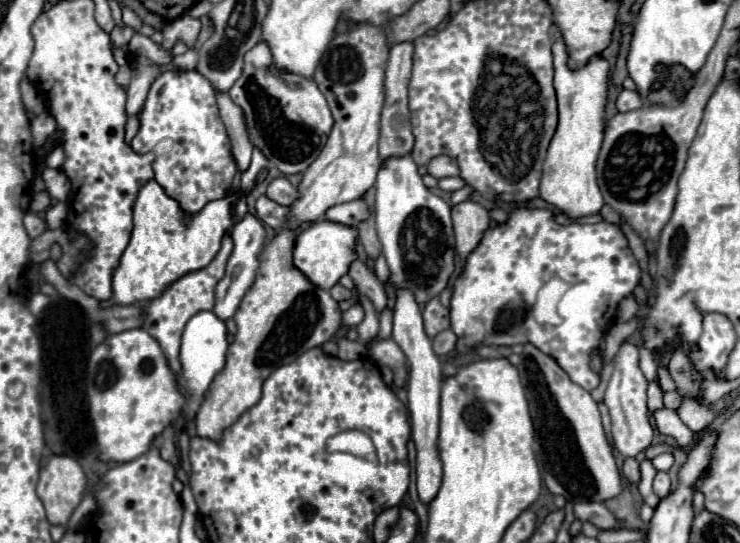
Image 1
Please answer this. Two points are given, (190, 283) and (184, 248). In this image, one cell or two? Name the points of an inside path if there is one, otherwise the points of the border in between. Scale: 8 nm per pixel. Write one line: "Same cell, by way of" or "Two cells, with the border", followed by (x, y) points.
Two cells, with the border (143, 304), (161, 296), (173, 282), (182, 278), (185, 274), (197, 272), (197, 270), (208, 266), (219, 253), (223, 238), (227, 235)

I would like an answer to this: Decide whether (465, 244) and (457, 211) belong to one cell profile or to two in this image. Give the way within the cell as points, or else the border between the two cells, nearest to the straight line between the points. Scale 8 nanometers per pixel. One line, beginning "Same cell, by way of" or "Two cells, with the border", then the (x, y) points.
Same cell, by way of (461, 228)

